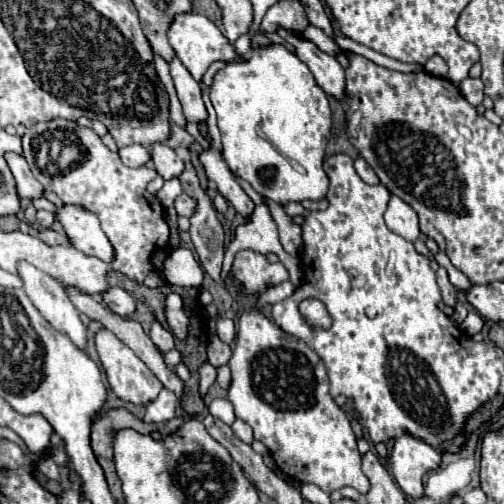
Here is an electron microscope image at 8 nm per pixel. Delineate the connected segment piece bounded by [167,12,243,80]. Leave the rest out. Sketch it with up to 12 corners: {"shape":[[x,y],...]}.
{"shape":[[175,14],[169,44],[201,80],[215,60],[243,60],[203,14]]}

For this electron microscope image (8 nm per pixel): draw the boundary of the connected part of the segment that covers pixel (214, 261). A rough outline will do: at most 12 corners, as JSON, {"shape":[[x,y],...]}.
{"shape":[[191,162],[183,192],[195,200],[189,230],[205,272],[219,280],[225,232]]}

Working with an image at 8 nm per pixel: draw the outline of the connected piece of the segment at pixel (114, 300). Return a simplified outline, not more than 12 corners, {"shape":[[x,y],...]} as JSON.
{"shape":[[109,286],[101,294],[105,306],[119,316],[135,312],[135,298]]}

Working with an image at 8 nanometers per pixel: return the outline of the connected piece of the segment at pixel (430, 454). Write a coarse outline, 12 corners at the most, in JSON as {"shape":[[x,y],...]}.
{"shape":[[409,434],[391,452],[391,472],[407,496],[423,496],[423,474],[441,452]]}

